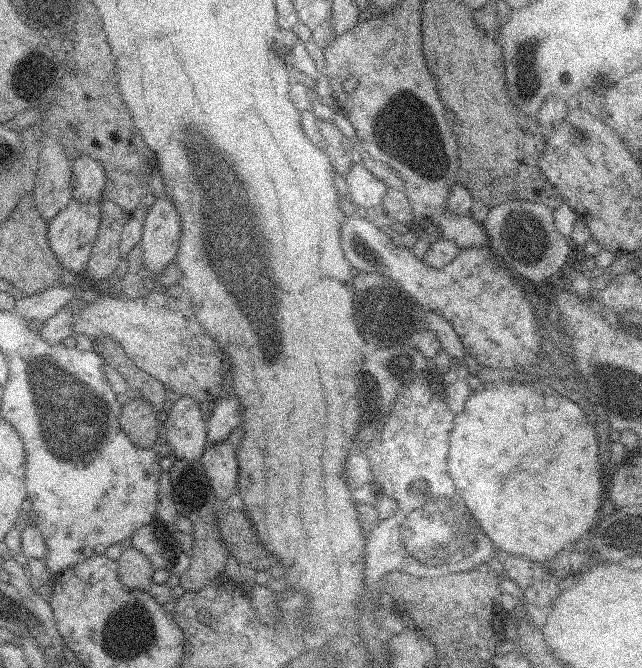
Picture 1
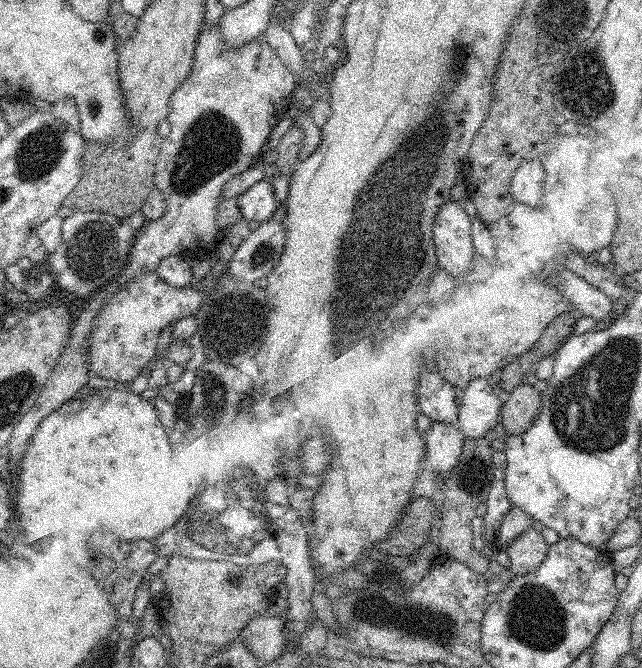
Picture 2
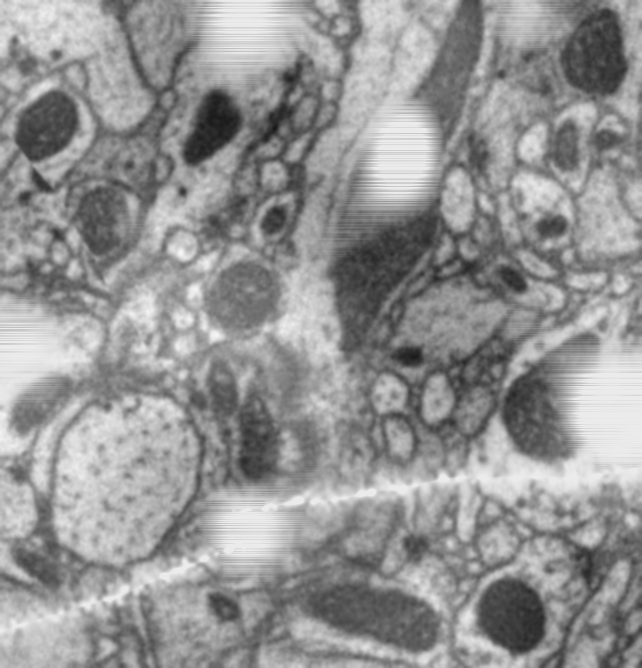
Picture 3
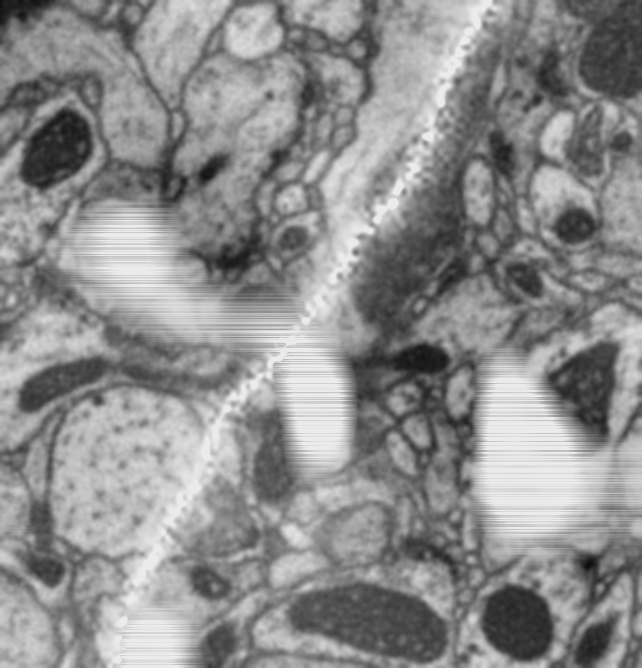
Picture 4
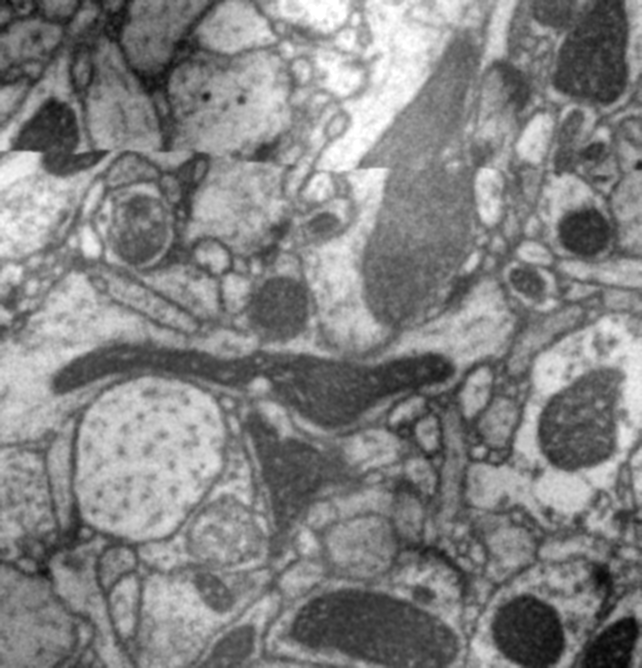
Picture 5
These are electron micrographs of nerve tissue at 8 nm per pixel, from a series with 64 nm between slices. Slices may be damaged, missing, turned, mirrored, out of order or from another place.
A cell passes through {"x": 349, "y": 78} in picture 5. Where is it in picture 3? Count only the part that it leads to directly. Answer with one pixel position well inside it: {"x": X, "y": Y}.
{"x": 329, "y": 55}

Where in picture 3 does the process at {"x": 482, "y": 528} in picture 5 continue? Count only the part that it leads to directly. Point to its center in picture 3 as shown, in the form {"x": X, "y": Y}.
{"x": 499, "y": 543}

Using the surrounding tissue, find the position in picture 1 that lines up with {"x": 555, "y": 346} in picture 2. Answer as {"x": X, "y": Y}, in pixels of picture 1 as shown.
{"x": 110, "y": 360}

